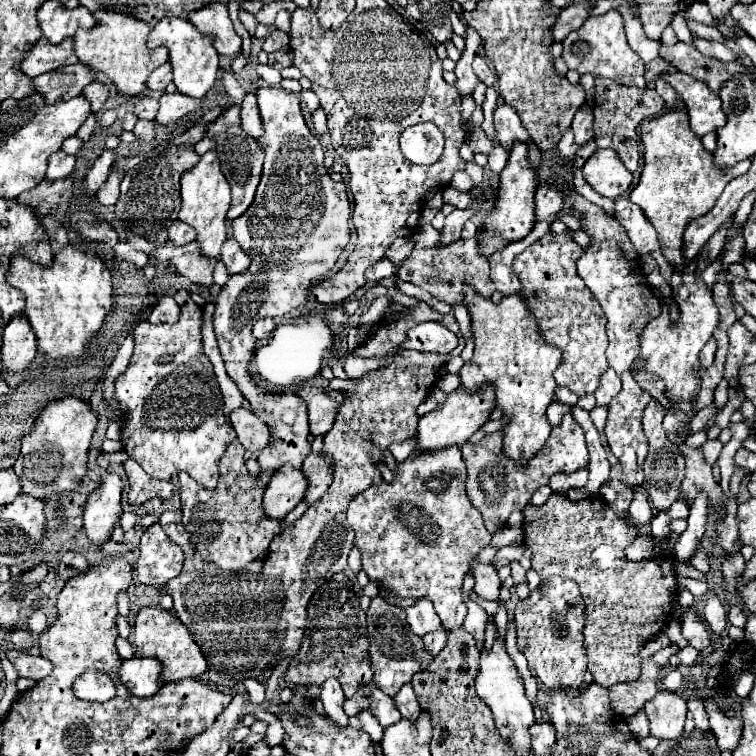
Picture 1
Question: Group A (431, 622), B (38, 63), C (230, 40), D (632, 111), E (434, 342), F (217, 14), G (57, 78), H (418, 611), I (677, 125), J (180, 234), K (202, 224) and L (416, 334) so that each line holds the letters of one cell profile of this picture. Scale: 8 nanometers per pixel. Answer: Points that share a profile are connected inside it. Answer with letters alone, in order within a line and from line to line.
A H
B
C F
D
E L
G
I
J
K

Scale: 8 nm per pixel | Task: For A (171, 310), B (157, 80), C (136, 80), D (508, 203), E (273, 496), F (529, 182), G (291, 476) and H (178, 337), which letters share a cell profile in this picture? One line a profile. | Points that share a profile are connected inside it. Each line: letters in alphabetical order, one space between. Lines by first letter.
A
B
C
D F
E G
H

